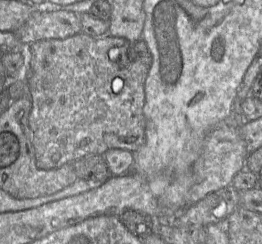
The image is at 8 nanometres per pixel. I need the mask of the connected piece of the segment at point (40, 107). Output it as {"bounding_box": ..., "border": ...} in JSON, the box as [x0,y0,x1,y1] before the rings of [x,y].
{"bounding_box":[26,32,152,169],"border":[[[82,32],[65,39],[46,39],[26,46],[27,94],[32,108],[28,125],[36,165],[53,169],[88,155],[103,155],[109,149],[136,152],[145,142],[145,80],[152,58],[146,43],[104,35],[92,37]]]}

